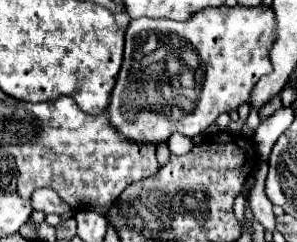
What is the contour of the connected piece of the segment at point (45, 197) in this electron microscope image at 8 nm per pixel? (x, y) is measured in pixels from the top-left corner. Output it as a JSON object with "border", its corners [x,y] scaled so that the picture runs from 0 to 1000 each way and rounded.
{"border":[[[125,781],[125,789],[111,789],[104,839],[111,839],[118,872],[145,872],[152,888],[158,880],[212,888],[212,880],[239,872],[239,855],[212,822],[192,822],[192,806],[178,806],[172,781]]]}

